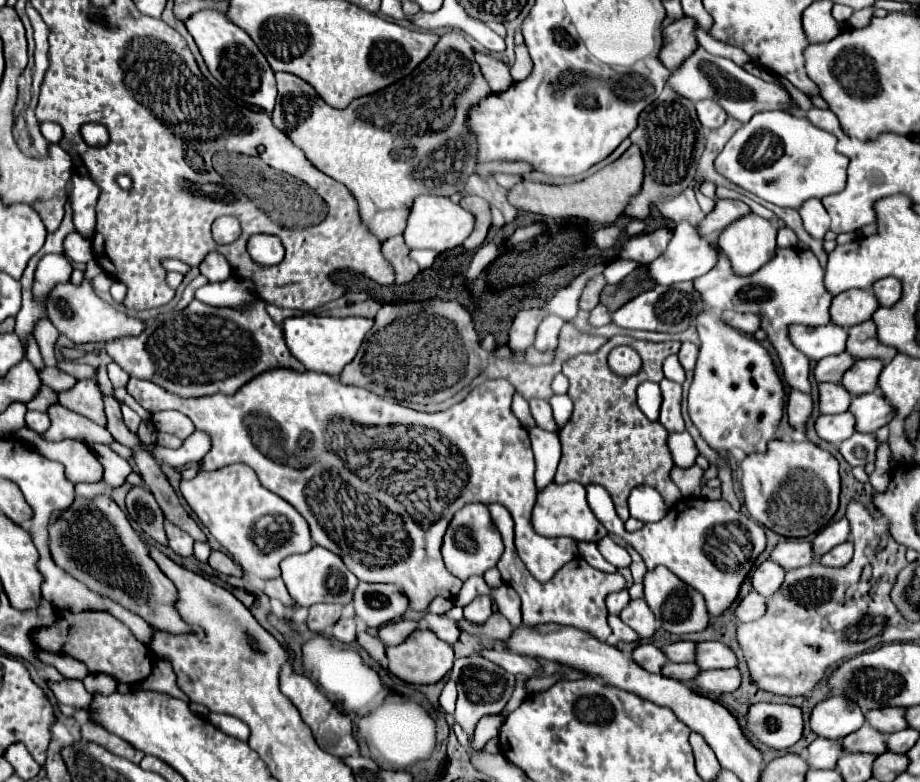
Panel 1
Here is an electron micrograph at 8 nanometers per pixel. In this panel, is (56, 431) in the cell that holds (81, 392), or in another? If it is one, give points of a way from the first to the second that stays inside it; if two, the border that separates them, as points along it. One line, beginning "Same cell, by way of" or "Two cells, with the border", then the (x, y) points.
Two cells, with the border (57, 404), (70, 408), (80, 415), (88, 416), (88, 419), (102, 427), (106, 426)

